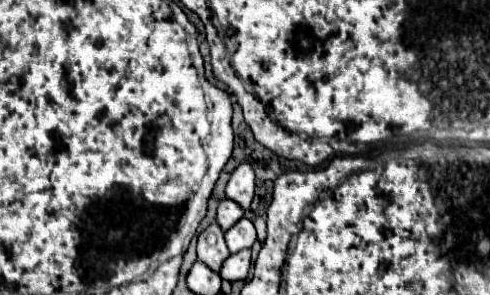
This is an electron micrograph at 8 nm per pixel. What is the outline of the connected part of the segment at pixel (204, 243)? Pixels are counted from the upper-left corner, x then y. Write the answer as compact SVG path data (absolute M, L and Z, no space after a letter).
M217 222L209 224L201 234L199 234L199 242L197 242L197 256L201 262L209 264L211 270L219 272L221 262L229 256L227 244L223 240L223 230Z

